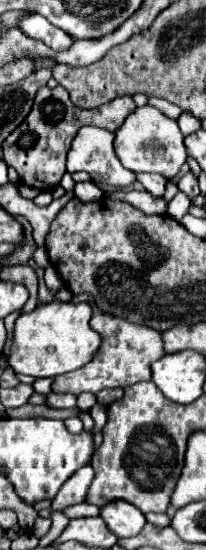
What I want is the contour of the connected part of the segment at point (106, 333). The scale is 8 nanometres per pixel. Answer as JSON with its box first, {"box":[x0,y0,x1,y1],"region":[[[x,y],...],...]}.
{"box":[52,313,164,395],"region":[[[104,313],[94,315],[90,321],[90,327],[102,339],[96,355],[84,367],[76,369],[68,375],[54,377],[54,383],[52,383],[54,393],[72,393],[72,395],[80,395],[84,391],[98,393],[108,387],[130,387],[138,381],[150,379],[150,363],[164,355],[162,339],[160,339],[158,331],[152,331],[150,327],[128,323],[126,319],[116,319],[116,317],[104,315]]]}

